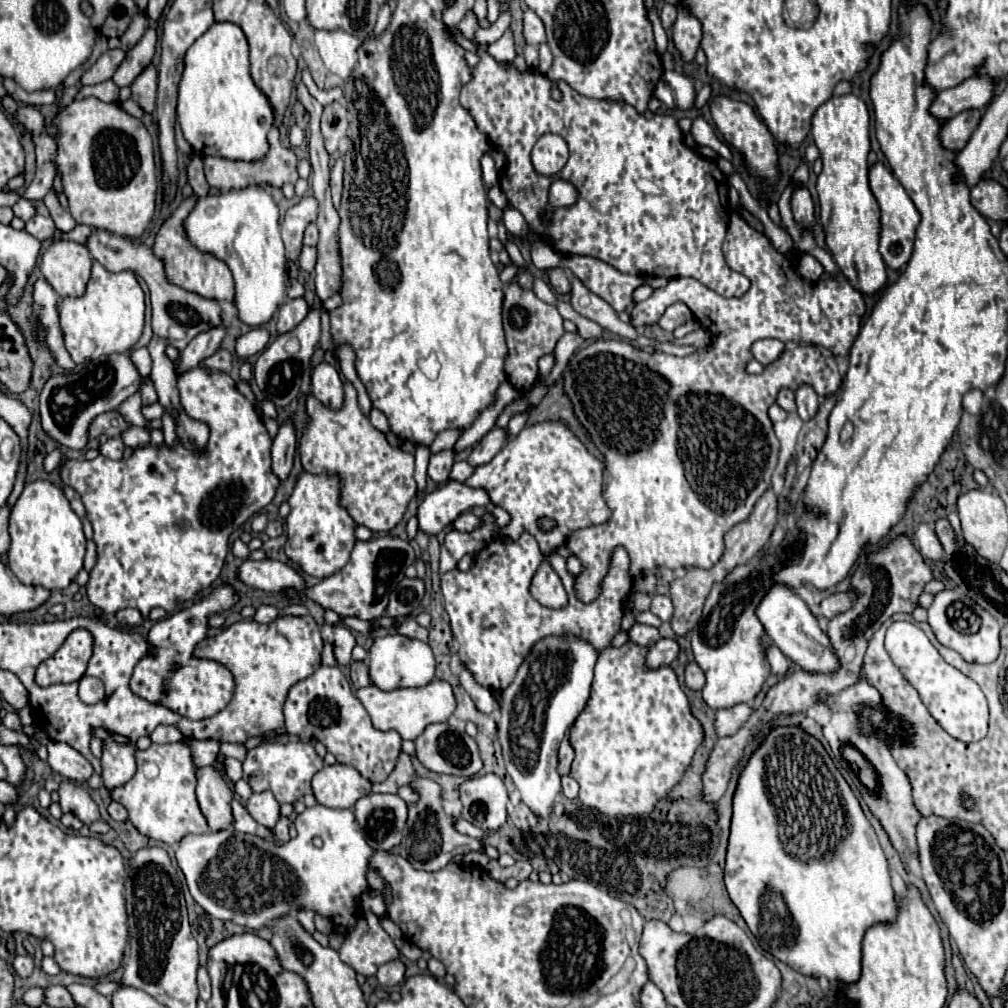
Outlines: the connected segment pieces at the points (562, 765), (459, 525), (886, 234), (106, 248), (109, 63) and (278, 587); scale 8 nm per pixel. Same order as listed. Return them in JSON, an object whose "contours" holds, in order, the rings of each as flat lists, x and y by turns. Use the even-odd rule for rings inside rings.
{"contours":[[[568,736,566,740,562,740,560,744,560,752,558,752,558,774,564,776,570,772,570,764,574,760,574,750,570,748,570,742,568,742]],[[464,512,464,514,460,514,460,516,452,522,452,526,454,526,458,532,472,532,474,528,478,528,478,524,480,524,480,518,474,516,472,512]],[[874,164,870,168,870,188,878,200,880,212,882,212,882,236,880,236,880,254,884,258,884,262,888,264,888,268,900,272,904,270,904,266,908,264,910,256,912,256,912,246,914,246,914,234,916,234,916,226,920,222,920,214,914,206,914,202,910,200,910,196,906,194,906,190,902,188,902,184,894,178,894,174,882,164]],[[94,230,92,236,86,242,90,254,94,260,98,260,106,270,110,272,122,272,122,270,132,270,138,276,142,276,150,288,150,298,152,298,152,328,156,336,162,336,168,344,176,346,178,350,186,348,186,344,198,334,204,332,206,328,212,328,214,324,224,324,222,322,222,312,216,300,202,298,194,292,188,292,176,284,172,284,164,272,164,262,158,258,150,246,146,244,136,244,128,238,114,236,106,230]],[[116,48,116,50,106,50,94,66,90,66,84,74,82,74,82,84,100,84,100,82,106,82,112,78,112,74,116,72,116,68,122,64,124,60,124,50]],[[244,560,238,568,238,580,244,582,248,588,260,588,268,592,282,592,284,588,292,586,300,592,300,598,306,600,306,596,302,594,306,586,298,570,276,560,262,560,262,562]]]}

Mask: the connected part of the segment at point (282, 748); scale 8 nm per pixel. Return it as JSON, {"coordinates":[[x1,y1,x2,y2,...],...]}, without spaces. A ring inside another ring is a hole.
{"coordinates":[[264,740,260,746,248,750,246,760,242,762,242,780,246,780,252,788,252,792,264,792,270,790,274,798,284,804,292,804,300,800,310,786,312,776,322,770,324,760,316,754,314,746,310,742,278,742,278,740]]}

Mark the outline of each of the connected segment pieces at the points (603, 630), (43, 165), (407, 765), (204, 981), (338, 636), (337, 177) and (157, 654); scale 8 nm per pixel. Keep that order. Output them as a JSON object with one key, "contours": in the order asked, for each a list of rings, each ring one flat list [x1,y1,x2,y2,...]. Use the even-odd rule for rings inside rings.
{"contours":[[[524,532,516,542,490,542,476,556,476,562,468,572,450,570,442,576,442,594,446,600,444,608,450,616,454,638,460,642,460,660,468,666,474,680,492,692,502,692,510,686,518,666,524,662,530,648,542,638,562,634,576,636,590,642,596,650,604,650,620,632,622,608,632,590,632,578,628,572,630,558,622,546,612,550,610,568,600,584,600,596,590,604,576,598,574,576,566,568,566,558,557,553,548,556,568,592,568,606,560,610,540,606,528,592,530,580,542,560,544,556,538,542]],[[47,133,34,134,36,144,36,176,26,190,26,200,42,200,50,190,56,176,54,170,54,138]],[[401,752,396,762,396,768,392,770,392,774,386,778,386,782,372,785,372,793,390,793,396,794,400,786,408,784,414,778,414,768,410,762,410,756]],[[204,966,198,968,198,988,200,988,200,998,210,1000,210,978,208,978]],[[324,624,320,627,320,632,323,640,332,640,331,643,334,649,334,656,336,656,336,662,348,666,352,662,350,652,356,646,354,634,346,626,340,624,334,626]],[[338,158,330,170,330,190,332,190,332,202,338,208,340,206,340,196,342,196,342,172,344,172,344,162]],[[224,584,214,588,208,598,200,600,192,608,184,608,172,614,170,618,158,620,146,638,150,644,150,652,134,668,130,680,132,692,150,702,160,702,190,720,202,720,224,710,234,696,236,684,232,672,218,662,194,658,192,650,206,636,208,616,228,610,232,604,236,604,236,600,238,600,236,592],[174,662,178,662,180,666,178,670,172,670]]]}

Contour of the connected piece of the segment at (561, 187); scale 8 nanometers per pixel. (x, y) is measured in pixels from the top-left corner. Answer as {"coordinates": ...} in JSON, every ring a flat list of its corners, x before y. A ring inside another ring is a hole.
{"coordinates":[[554,180,554,184,550,186,550,200,554,200,556,206,574,204,574,188,570,188,570,184,566,184,564,180]]}

